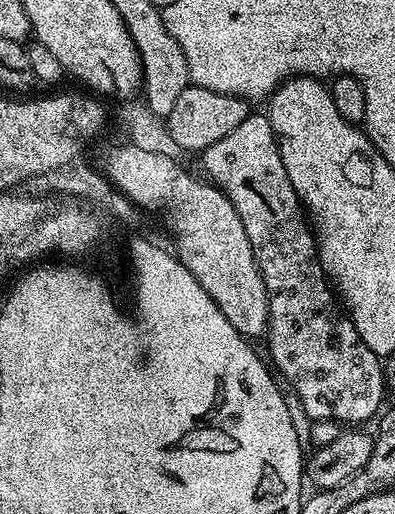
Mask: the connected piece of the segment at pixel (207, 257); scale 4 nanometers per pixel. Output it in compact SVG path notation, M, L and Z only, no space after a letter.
M116 144L116 149L107 157L105 176L108 181L131 203L140 209L148 209L151 213L159 213L165 228L171 232L175 240L173 252L179 262L188 269L205 287L209 299L221 307L221 315L237 327L240 335L248 339L262 338L267 332L269 319L269 303L267 302L267 288L265 279L259 270L257 259L253 255L253 247L249 243L249 235L245 231L245 223L241 223L241 215L233 207L233 203L223 194L223 190L210 180L198 181L191 173L186 173L175 162L174 156L167 156L157 151L145 151L131 145Z

